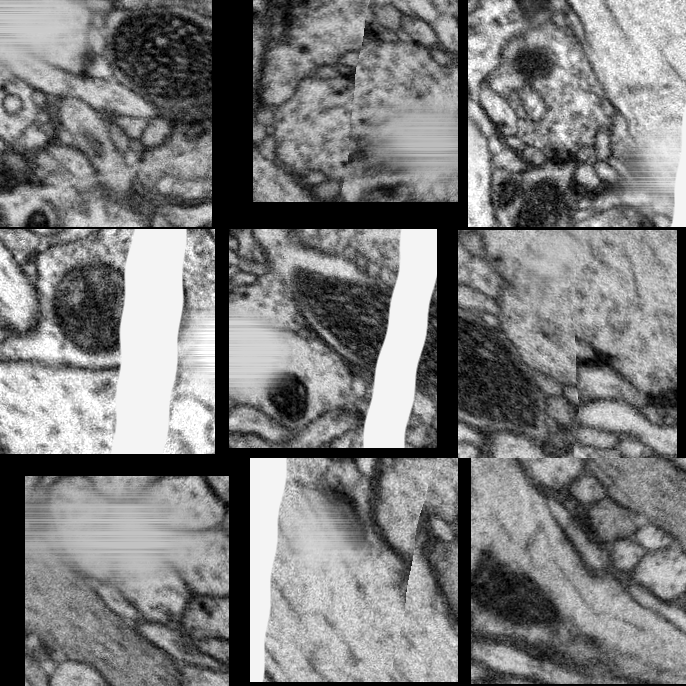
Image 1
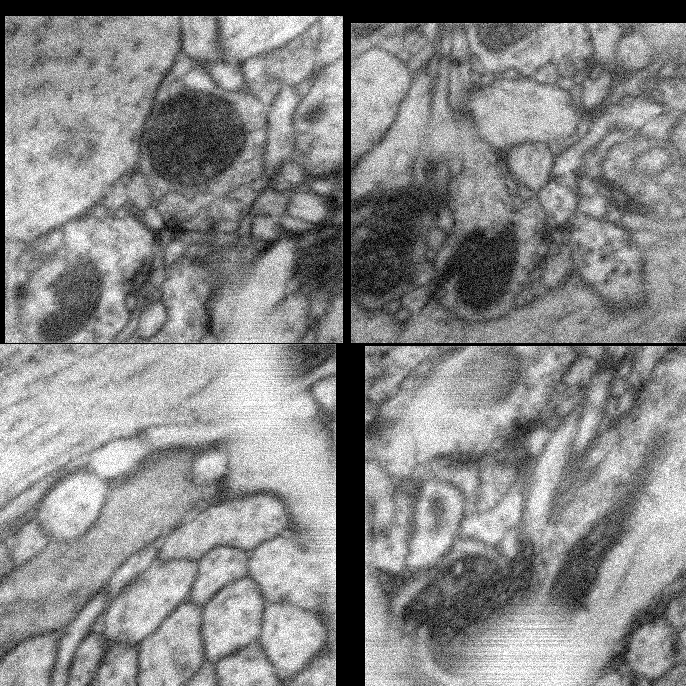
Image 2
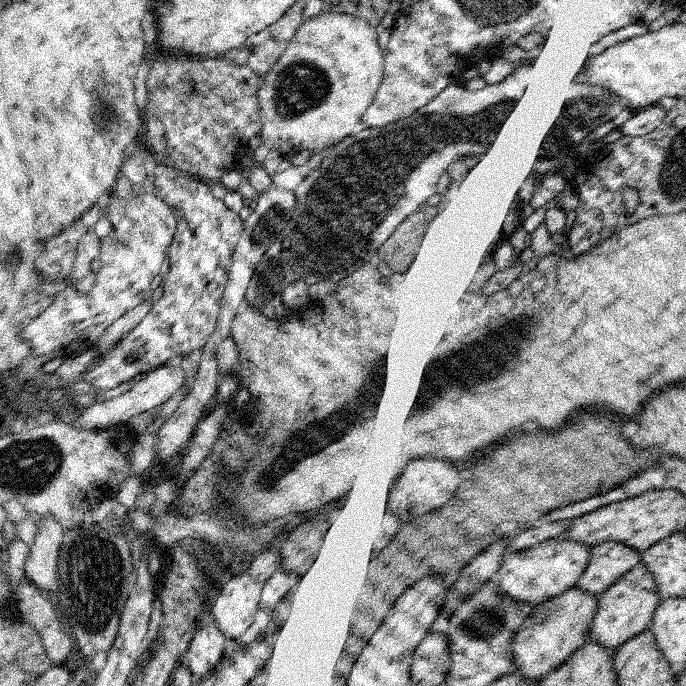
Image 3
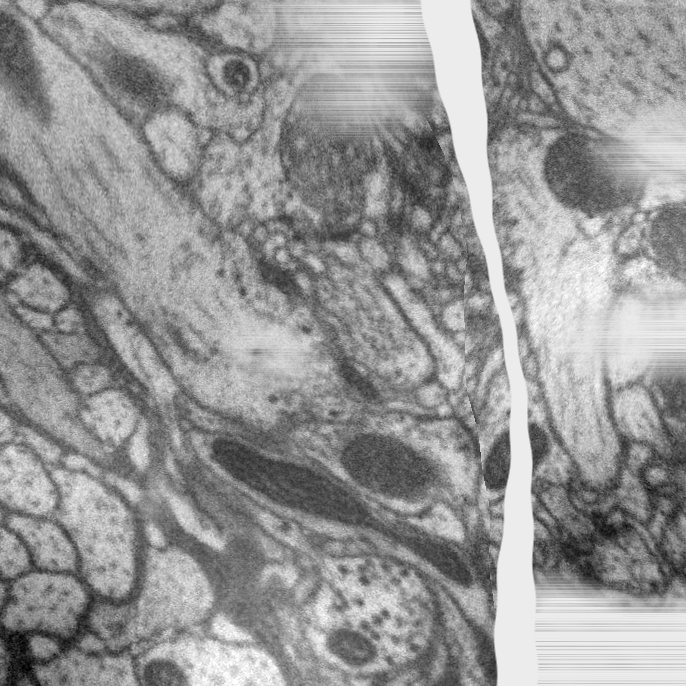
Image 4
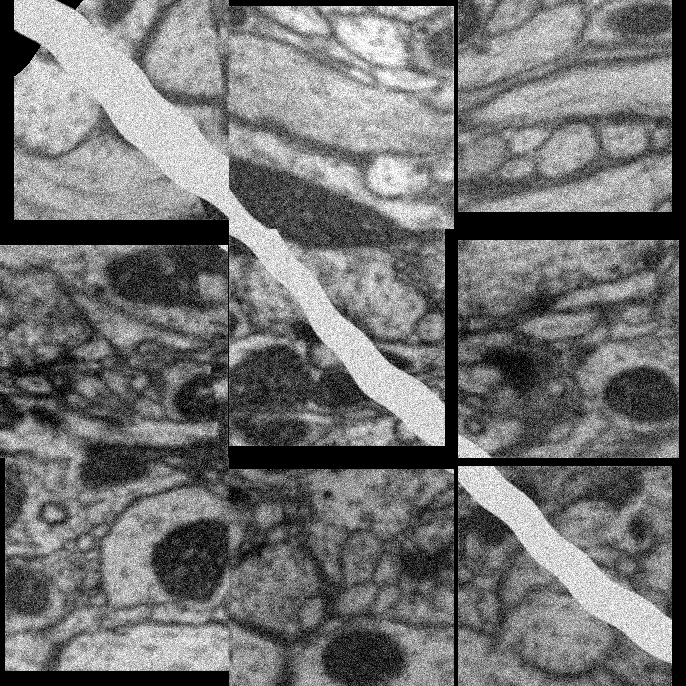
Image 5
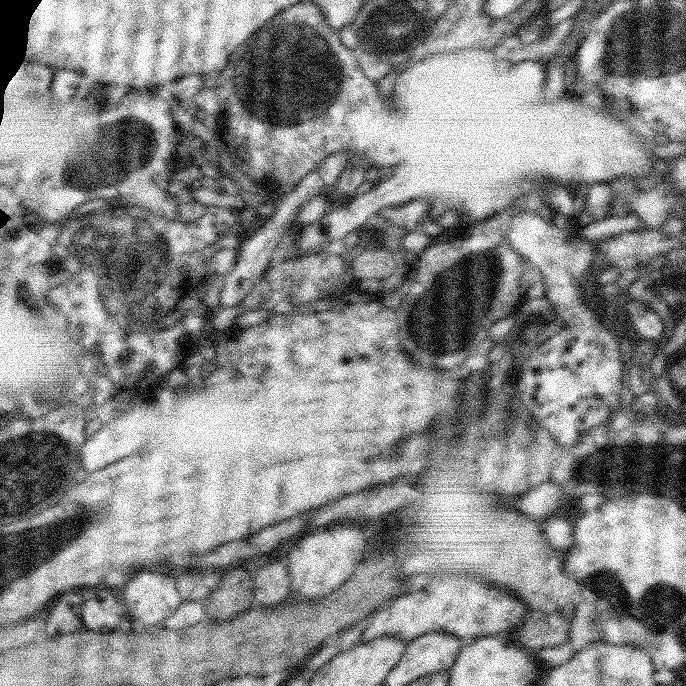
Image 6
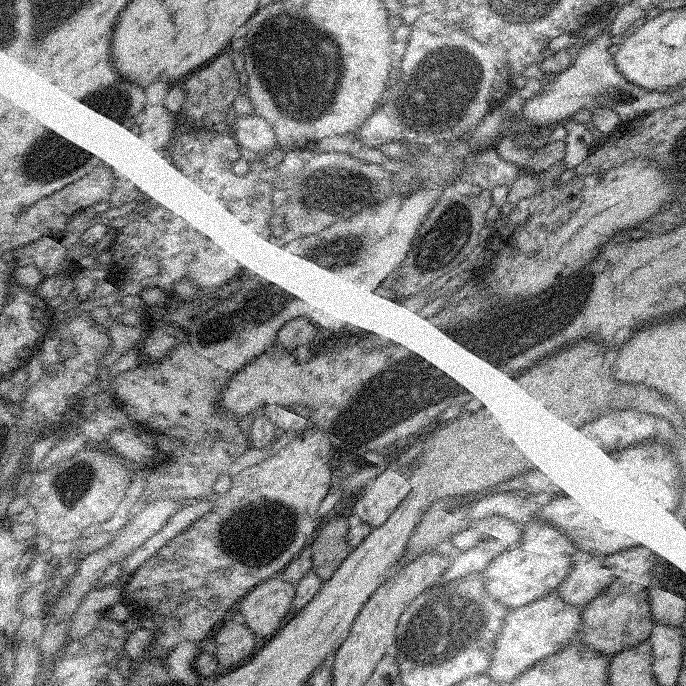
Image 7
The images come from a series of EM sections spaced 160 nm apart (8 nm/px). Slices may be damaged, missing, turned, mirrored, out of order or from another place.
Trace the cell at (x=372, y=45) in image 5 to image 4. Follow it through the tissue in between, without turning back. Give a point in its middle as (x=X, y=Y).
(x=16, y=480)

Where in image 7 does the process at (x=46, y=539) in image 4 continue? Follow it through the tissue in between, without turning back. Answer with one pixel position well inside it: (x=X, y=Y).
(x=549, y=546)

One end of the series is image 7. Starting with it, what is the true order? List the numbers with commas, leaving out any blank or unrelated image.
7, 5, 3, 1, 2, 6, 4

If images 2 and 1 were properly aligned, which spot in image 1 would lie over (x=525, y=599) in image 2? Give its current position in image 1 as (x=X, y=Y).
(x=157, y=25)

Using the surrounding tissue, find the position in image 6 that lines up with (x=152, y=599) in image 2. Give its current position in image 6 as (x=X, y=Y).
(x=369, y=661)

